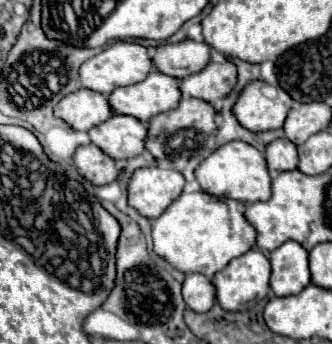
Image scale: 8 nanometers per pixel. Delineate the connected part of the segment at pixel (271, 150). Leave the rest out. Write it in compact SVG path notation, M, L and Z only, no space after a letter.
M276 139L266 147L266 167L270 173L292 171L296 169L296 145L288 143L288 139Z

